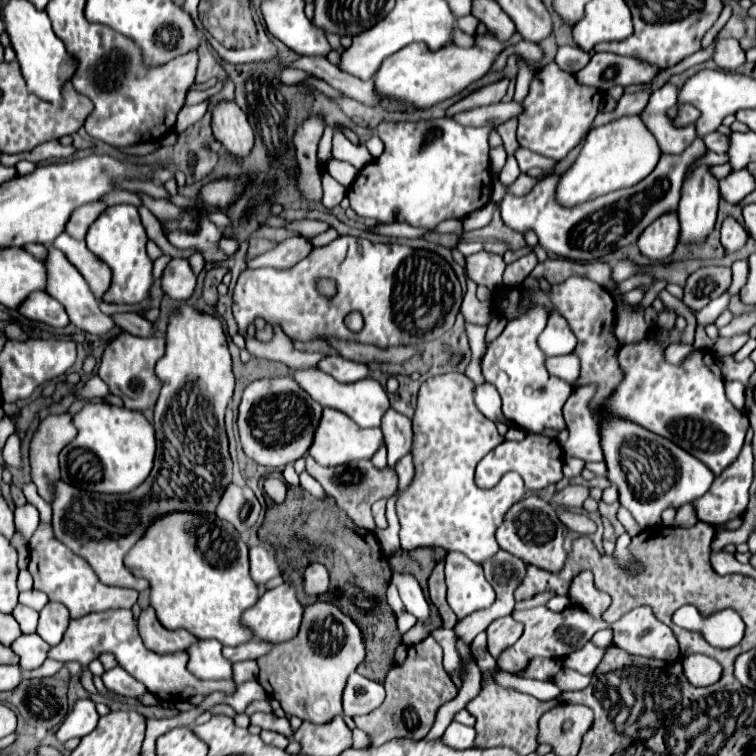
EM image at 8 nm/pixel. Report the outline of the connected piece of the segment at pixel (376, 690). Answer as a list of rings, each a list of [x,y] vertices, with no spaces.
[[[354,672],[344,688],[344,714],[346,716],[370,714],[372,710],[380,708],[384,698],[386,690],[382,684]]]

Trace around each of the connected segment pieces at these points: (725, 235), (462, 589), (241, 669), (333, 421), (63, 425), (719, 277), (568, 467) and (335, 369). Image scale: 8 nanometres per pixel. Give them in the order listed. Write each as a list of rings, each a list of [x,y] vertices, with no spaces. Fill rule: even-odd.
[[[726,218],[722,224],[722,238],[720,240],[722,240],[726,254],[734,254],[746,244],[748,234],[746,234],[744,226],[740,226],[734,218]]]
[[[450,552],[446,556],[446,586],[448,604],[458,620],[494,602],[494,588],[484,578],[482,566],[460,552]]]
[[[256,660],[250,662],[236,662],[234,664],[234,682],[246,682],[258,676],[258,664]]]
[[[324,408],[320,426],[316,428],[314,442],[308,454],[322,466],[340,466],[352,460],[370,460],[378,452],[380,446],[384,446],[384,434],[380,428],[358,428],[342,412],[334,408]]]
[[[72,414],[48,416],[46,420],[40,422],[38,432],[34,434],[30,446],[32,482],[38,486],[38,494],[46,502],[52,500],[50,484],[60,478],[58,454],[74,438],[76,438],[76,426],[72,424]]]
[[[720,266],[700,268],[686,280],[684,304],[694,312],[698,312],[710,302],[712,294],[720,296],[730,286],[730,282],[732,282],[730,268],[720,268]]]
[[[566,457],[563,464],[563,475],[567,478],[573,478],[581,474],[585,462],[578,458]]]
[[[326,356],[324,360],[318,362],[318,368],[338,382],[358,382],[364,380],[370,372],[366,364],[358,364],[342,356]]]

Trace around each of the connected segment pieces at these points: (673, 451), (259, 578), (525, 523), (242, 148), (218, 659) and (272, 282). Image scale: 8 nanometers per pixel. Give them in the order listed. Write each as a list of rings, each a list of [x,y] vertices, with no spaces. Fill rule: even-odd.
[[[626,420],[604,422],[602,450],[608,464],[608,480],[618,486],[620,504],[630,510],[640,528],[660,524],[660,514],[664,508],[678,508],[704,496],[714,480],[712,470],[706,468],[704,462],[700,462],[674,442]]]
[[[250,546],[250,576],[258,584],[266,584],[280,574],[280,566],[272,548]]]
[[[530,496],[508,510],[508,514],[504,516],[504,524],[496,532],[496,540],[502,550],[522,558],[528,564],[544,568],[548,572],[560,572],[568,558],[564,550],[564,532],[566,526],[558,520],[554,506],[540,496]]]
[[[220,102],[214,108],[212,132],[226,152],[238,158],[250,156],[254,148],[254,130],[246,114],[234,102]]]
[[[200,640],[188,648],[188,670],[200,680],[232,680],[232,662],[224,660],[218,640]]]
[[[340,236],[328,246],[314,248],[304,260],[300,260],[292,268],[286,270],[246,268],[236,282],[232,310],[242,336],[246,336],[246,328],[256,318],[264,318],[270,326],[280,326],[290,340],[300,340],[300,342],[336,338],[336,340],[372,344],[378,348],[408,346],[440,338],[452,328],[456,314],[460,312],[460,282],[452,266],[432,250],[422,250],[422,248],[418,250],[404,244],[380,244],[380,242],[374,244],[364,238]],[[324,278],[336,284],[336,294],[330,298],[320,294],[316,286]],[[352,310],[358,310],[364,316],[364,328],[360,332],[350,332],[344,326],[344,316]]]

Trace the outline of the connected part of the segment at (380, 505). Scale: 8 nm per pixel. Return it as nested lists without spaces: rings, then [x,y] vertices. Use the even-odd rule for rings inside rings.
[[[378,500],[372,506],[372,514],[374,514],[374,520],[376,520],[376,527],[383,528],[383,526],[386,526],[386,500]]]

